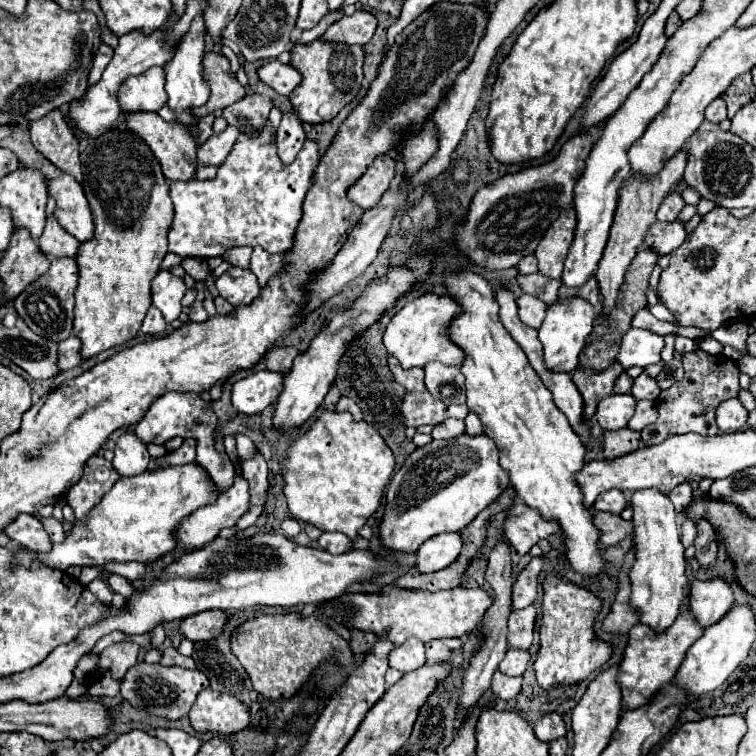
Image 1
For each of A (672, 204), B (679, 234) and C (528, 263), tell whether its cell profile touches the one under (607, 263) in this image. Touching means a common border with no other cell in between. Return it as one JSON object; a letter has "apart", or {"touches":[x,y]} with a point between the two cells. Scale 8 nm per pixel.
{"A":{"touches":[660,204]},"B":{"touches":[647,233]},"C":"apart"}

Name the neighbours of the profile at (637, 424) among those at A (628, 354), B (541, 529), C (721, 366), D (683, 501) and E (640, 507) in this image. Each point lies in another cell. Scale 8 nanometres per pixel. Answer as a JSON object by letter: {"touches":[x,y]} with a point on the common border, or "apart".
{"A":"apart","B":"apart","C":{"touches":[655,420]},"D":"apart","E":"apart"}

